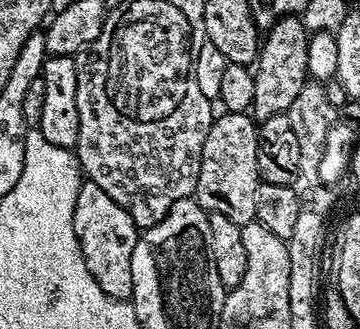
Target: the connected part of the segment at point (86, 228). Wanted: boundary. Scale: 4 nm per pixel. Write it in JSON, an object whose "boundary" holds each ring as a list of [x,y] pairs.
{"boundary":[[[84,180],[79,187],[77,207],[73,213],[73,227],[89,267],[89,275],[97,279],[97,287],[118,301],[127,301],[133,291],[133,255],[141,240],[140,230],[136,229],[133,219],[97,183]]]}

